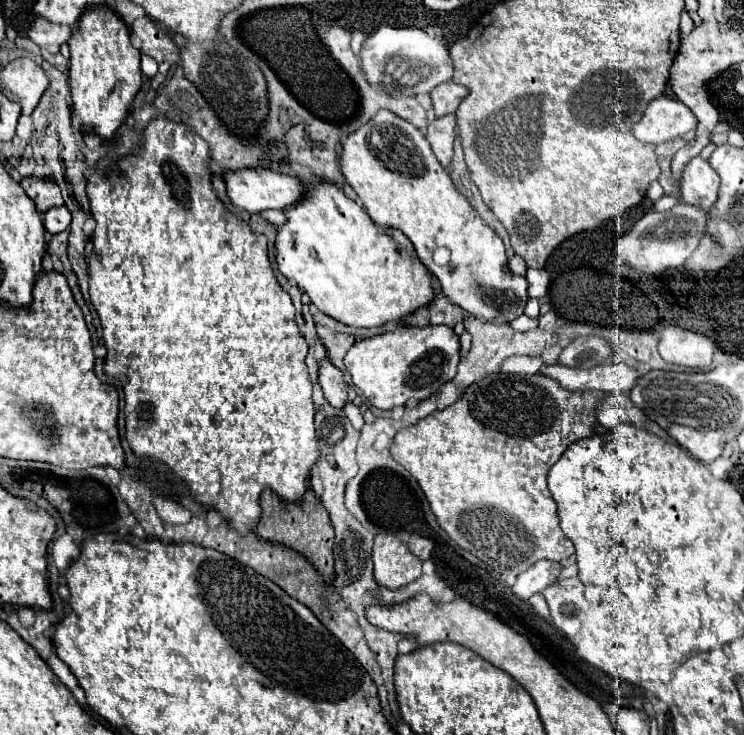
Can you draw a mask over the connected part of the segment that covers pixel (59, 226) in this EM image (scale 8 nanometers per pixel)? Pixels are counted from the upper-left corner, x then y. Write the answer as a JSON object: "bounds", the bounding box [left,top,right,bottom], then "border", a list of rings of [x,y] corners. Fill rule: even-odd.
{"bounds":[44,206,70,234],"border":[[[58,206],[58,208],[50,208],[46,214],[44,214],[44,226],[48,232],[52,234],[58,234],[62,230],[66,230],[70,224],[70,212],[66,206]]]}

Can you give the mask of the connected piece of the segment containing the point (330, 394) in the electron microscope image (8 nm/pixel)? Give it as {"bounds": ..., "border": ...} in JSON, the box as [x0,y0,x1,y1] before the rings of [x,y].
{"bounds":[318,358,348,408],"border":[[[328,358],[320,360],[320,366],[318,366],[318,382],[320,382],[322,390],[324,390],[326,400],[332,406],[342,408],[344,402],[346,402],[346,396],[348,396],[344,374]]]}

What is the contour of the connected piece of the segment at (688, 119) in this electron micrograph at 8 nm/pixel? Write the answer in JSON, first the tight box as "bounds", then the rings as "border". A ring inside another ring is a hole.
{"bounds":[632,96,696,146],"border":[[[658,96],[652,100],[638,124],[634,124],[632,134],[644,144],[658,146],[682,138],[686,132],[696,128],[696,116],[678,100]]]}

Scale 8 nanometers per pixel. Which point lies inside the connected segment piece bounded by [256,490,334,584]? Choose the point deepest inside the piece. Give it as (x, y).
(305, 527)

